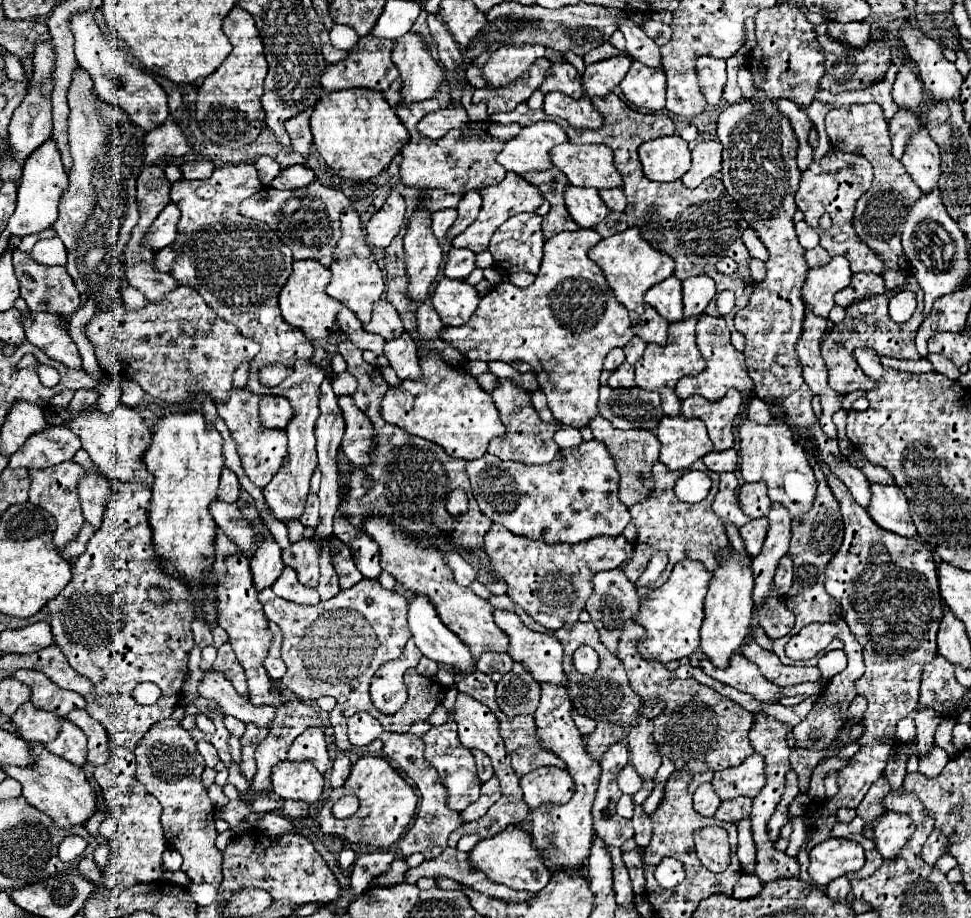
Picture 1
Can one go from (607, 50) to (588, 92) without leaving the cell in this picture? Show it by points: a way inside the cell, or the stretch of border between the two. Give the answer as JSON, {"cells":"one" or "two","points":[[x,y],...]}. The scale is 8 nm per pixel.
{"cells":"two","points":[[586,66],[590,66],[591,64],[600,62],[601,60],[607,60],[607,58],[627,55]]}

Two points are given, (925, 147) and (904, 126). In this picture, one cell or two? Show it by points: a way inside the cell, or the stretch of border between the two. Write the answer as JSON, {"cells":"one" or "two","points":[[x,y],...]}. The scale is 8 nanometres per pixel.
{"cells":"two","points":[[900,159],[903,157],[905,148],[907,147],[907,144],[910,142],[911,136],[913,134],[916,134],[916,131],[922,129],[923,126]]}

